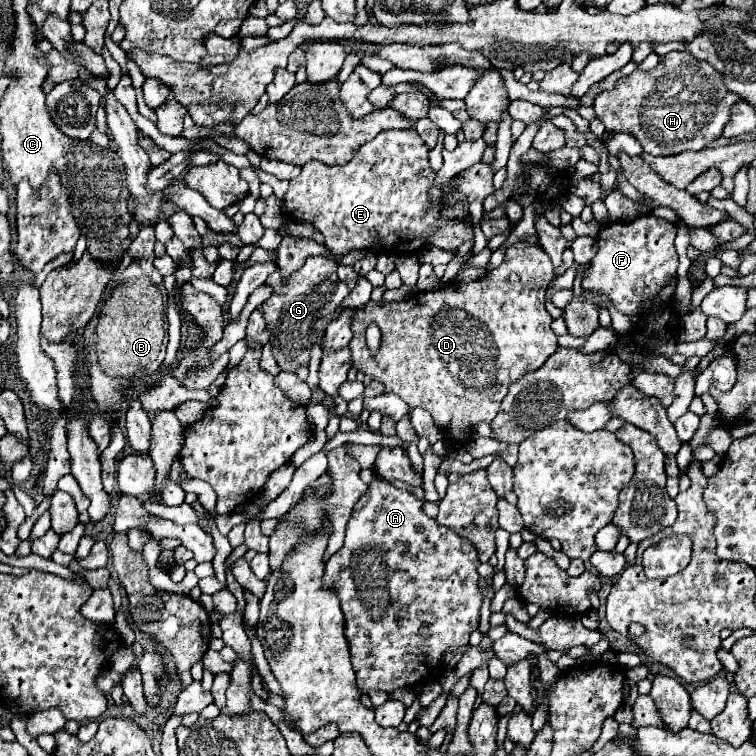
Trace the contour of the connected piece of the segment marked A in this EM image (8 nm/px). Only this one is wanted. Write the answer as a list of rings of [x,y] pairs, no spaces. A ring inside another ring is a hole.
[[[375,477],[367,491],[361,495],[361,499],[357,501],[357,505],[353,507],[353,513],[351,513],[351,519],[347,523],[347,529],[345,529],[345,543],[343,547],[329,557],[327,561],[327,569],[325,569],[325,575],[323,575],[323,583],[325,585],[331,585],[333,583],[333,589],[341,601],[341,609],[343,609],[343,615],[345,615],[345,637],[349,641],[349,651],[351,651],[351,663],[353,663],[353,671],[357,675],[357,687],[359,691],[371,691],[371,689],[379,689],[379,691],[395,691],[399,687],[413,687],[417,683],[423,683],[423,681],[433,681],[441,675],[443,671],[443,655],[447,649],[459,649],[459,647],[469,644],[469,635],[473,629],[479,627],[479,609],[481,609],[481,591],[477,587],[477,579],[479,579],[479,573],[477,573],[477,565],[479,565],[479,559],[477,559],[477,553],[473,551],[473,545],[471,543],[465,543],[459,535],[453,535],[453,531],[449,531],[447,527],[441,527],[435,519],[427,517],[423,513],[423,501],[417,499],[411,491],[407,489],[397,489],[395,485],[391,485],[389,481],[381,479],[381,477]]]

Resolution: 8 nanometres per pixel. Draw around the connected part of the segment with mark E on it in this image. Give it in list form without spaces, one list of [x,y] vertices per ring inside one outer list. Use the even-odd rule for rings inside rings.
[[[383,131],[341,167],[329,167],[317,161],[307,163],[301,175],[289,183],[285,213],[315,225],[325,237],[325,247],[337,259],[343,259],[347,251],[367,249],[377,237],[389,253],[411,253],[425,245],[457,249],[463,241],[473,239],[469,203],[483,201],[495,191],[491,165],[477,163],[469,167],[461,177],[451,179],[451,183],[443,187],[441,199],[433,203],[427,189],[435,173],[429,167],[427,153],[429,149],[417,131]],[[451,189],[461,191],[467,201],[445,209],[445,195]]]

